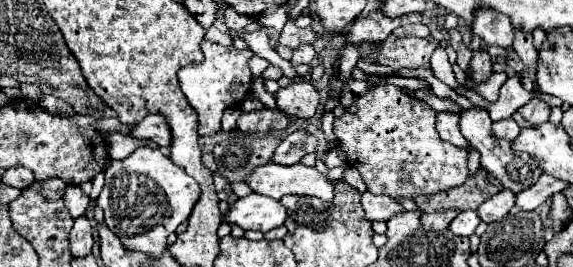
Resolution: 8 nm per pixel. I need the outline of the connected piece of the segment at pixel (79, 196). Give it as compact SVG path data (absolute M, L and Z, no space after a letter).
M67 186L65 190L65 206L71 212L73 218L79 218L85 214L85 208L89 206L89 196L81 192L79 186Z

